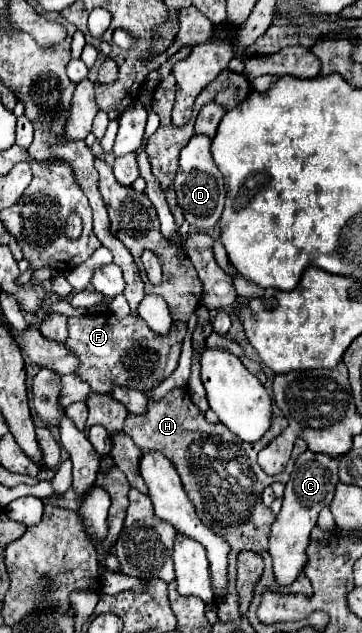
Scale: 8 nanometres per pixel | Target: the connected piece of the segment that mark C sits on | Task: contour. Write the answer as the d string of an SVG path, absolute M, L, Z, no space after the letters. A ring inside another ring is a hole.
M304 451L298 457L290 481L286 483L284 503L272 525L268 545L268 553L274 563L274 577L280 587L294 583L294 579L298 579L298 575L304 571L308 563L306 547L310 541L310 531L314 529L322 507L326 507L332 501L336 485L338 485L338 459L330 459L328 455L314 455L312 451Z

